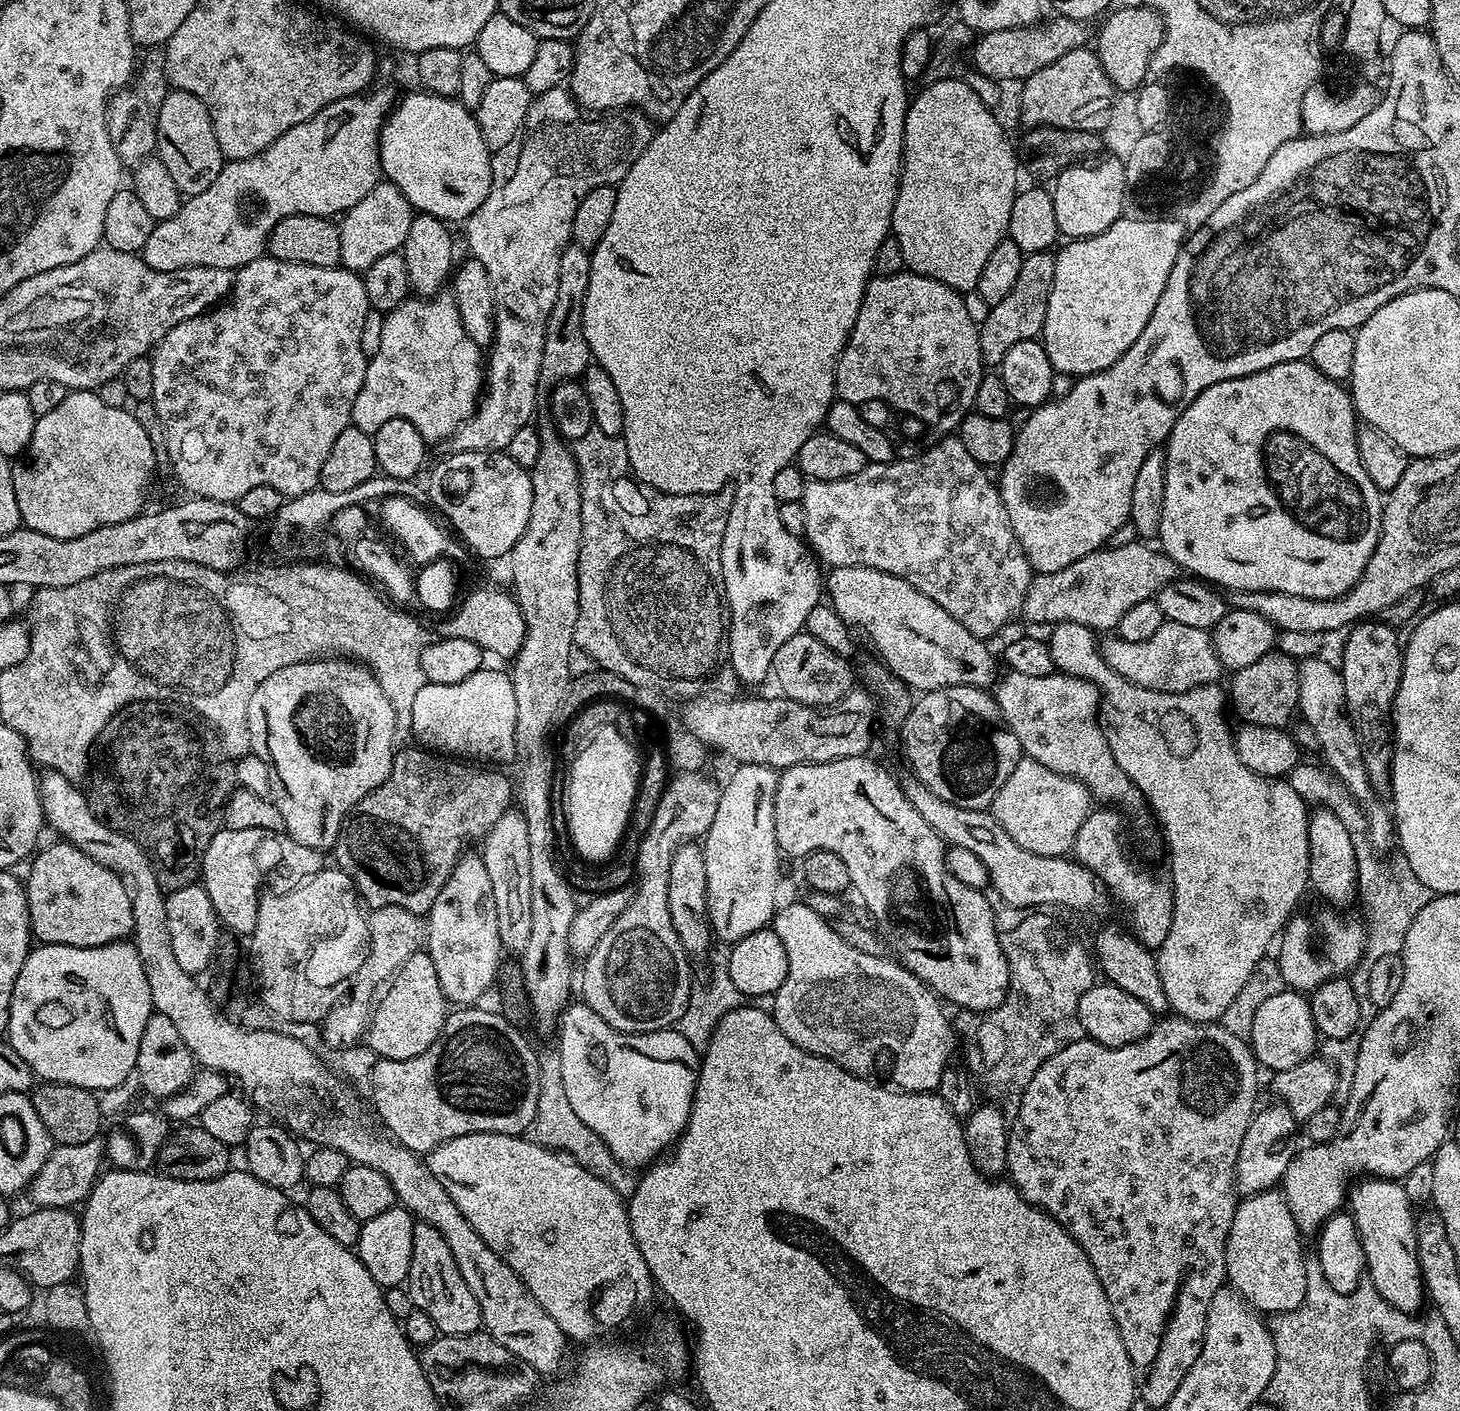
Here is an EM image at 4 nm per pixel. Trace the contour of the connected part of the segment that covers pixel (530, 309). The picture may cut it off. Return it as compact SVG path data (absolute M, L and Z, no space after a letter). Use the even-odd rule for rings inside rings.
M561 86L539 93L532 101L530 110L526 114L526 122L519 134L506 146L492 152L490 194L486 194L486 202L482 202L482 206L478 206L478 210L474 210L474 214L468 217L463 228L465 227L464 232L468 235L468 248L472 251L469 253L478 262L482 262L482 266L486 266L486 274L490 278L490 286L496 299L496 334L492 337L490 351L486 356L486 387L483 389L482 399L477 403L476 411L468 421L453 434L450 441L452 452L503 452L510 446L510 438L514 438L514 433L533 423L532 415L536 412L536 395L542 392L540 367L546 342L546 322L550 318L550 310L554 310L554 298L558 298L558 261L562 259L562 250L572 240L574 214L578 210L578 202L582 202L582 198L586 198L586 194L590 194L590 190L594 190L598 186L603 184L619 185L620 179L628 173L630 166L634 166L634 162L642 154L642 150L646 150L653 135L653 121L649 120L644 113L637 112L635 108L612 110L607 114L586 114L585 109L581 108L572 97L571 91L567 87Z

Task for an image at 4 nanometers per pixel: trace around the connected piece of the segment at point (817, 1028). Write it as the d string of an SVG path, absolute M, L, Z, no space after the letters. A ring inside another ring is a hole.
M807 902L788 904L785 908L783 905L774 917L774 931L778 934L778 938L782 938L782 946L786 946L788 973L786 974L786 982L782 982L782 986L774 994L770 1011L773 1018L776 1019L777 1026L782 1030L782 1034L786 1034L786 1038L790 1038L790 1042L802 1046L802 1050L806 1050L810 1054L818 1054L822 1058L833 1060L838 1066L842 1066L847 1072L855 1076L865 1078L889 1076L893 1080L889 1081L897 1089L906 1092L935 1092L939 1089L942 1074L950 1067L951 1060L948 1059L952 1056L952 1032L954 1036L954 1028L953 1025L952 1028L948 1025L948 1016L944 1013L945 1005L931 988L927 988L917 976L910 974L895 959L875 956L874 954L862 954L862 950L854 950L854 946L842 942L835 927L825 917L819 916L812 910Z

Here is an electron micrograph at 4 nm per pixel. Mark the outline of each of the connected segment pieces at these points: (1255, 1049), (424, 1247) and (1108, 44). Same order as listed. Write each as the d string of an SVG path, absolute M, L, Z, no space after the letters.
M1291 990L1271 995L1257 1007L1254 1016L1250 1047L1257 1065L1269 1068L1269 1073L1285 1072L1301 1064L1317 1051L1318 1033L1312 1017L1312 1006L1307 995Z
M423 1222L413 1223L412 1229L414 1250L406 1287L413 1308L422 1310L422 1314L427 1314L434 1321L439 1335L461 1336L481 1331L478 1298L470 1294L470 1286L466 1286L466 1278L462 1278L462 1270L458 1270L458 1262L454 1262L454 1254L450 1252L450 1246L446 1246L446 1238L442 1238L434 1226Z
M1151 7L1118 8L1103 17L1104 25L1101 26L1100 33L1097 36L1095 33L1094 36L1094 51L1102 62L1113 89L1117 93L1132 94L1149 79L1152 53L1164 40L1164 26L1159 15Z

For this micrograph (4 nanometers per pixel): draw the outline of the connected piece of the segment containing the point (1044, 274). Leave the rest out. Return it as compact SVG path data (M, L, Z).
M1051 251L1029 252L1022 262L1022 270L1018 273L1018 282L1014 282L1014 290L1002 298L1002 302L991 305L986 322L979 324L980 349L985 365L999 366L1002 358L1018 342L1037 339L1044 331L1046 322L1046 306L1050 298L1050 290L1054 286L1054 266L1056 257Z

